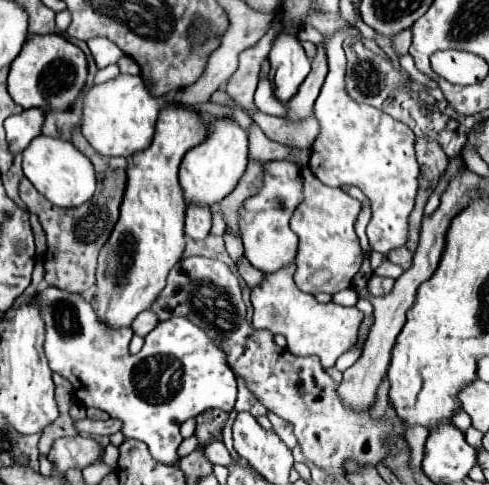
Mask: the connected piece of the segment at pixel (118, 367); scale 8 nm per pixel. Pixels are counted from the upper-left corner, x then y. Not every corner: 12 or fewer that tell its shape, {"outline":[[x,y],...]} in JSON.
{"outline":[[40,291],[50,369],[76,399],[138,413],[178,463],[180,425],[232,411],[224,353],[184,317],[130,355],[80,293]]}

